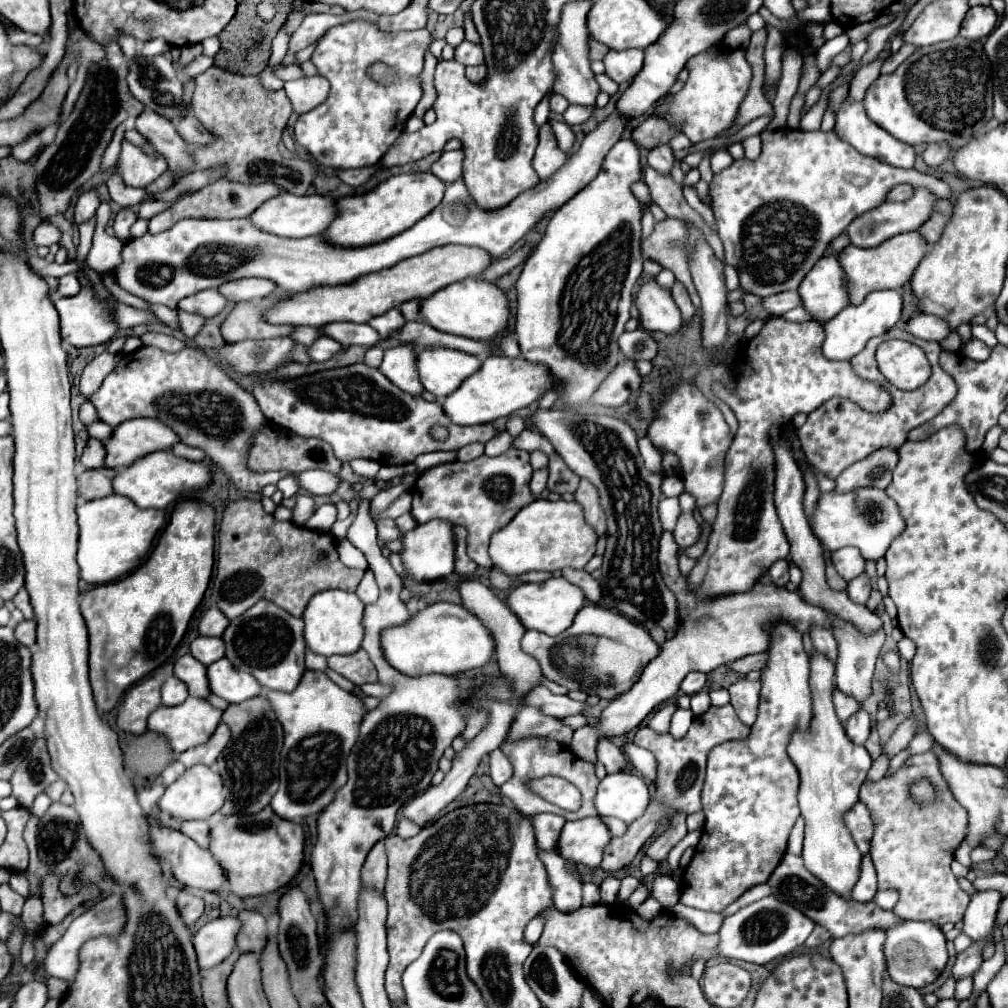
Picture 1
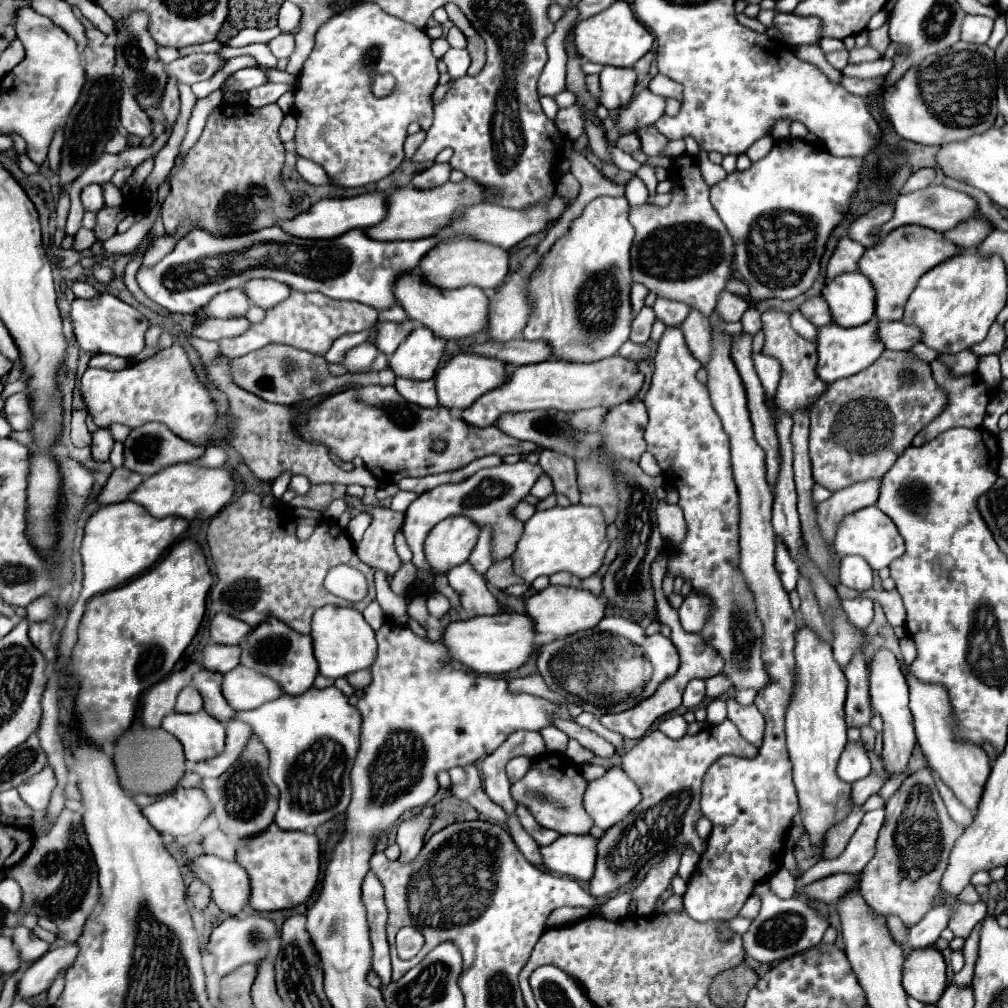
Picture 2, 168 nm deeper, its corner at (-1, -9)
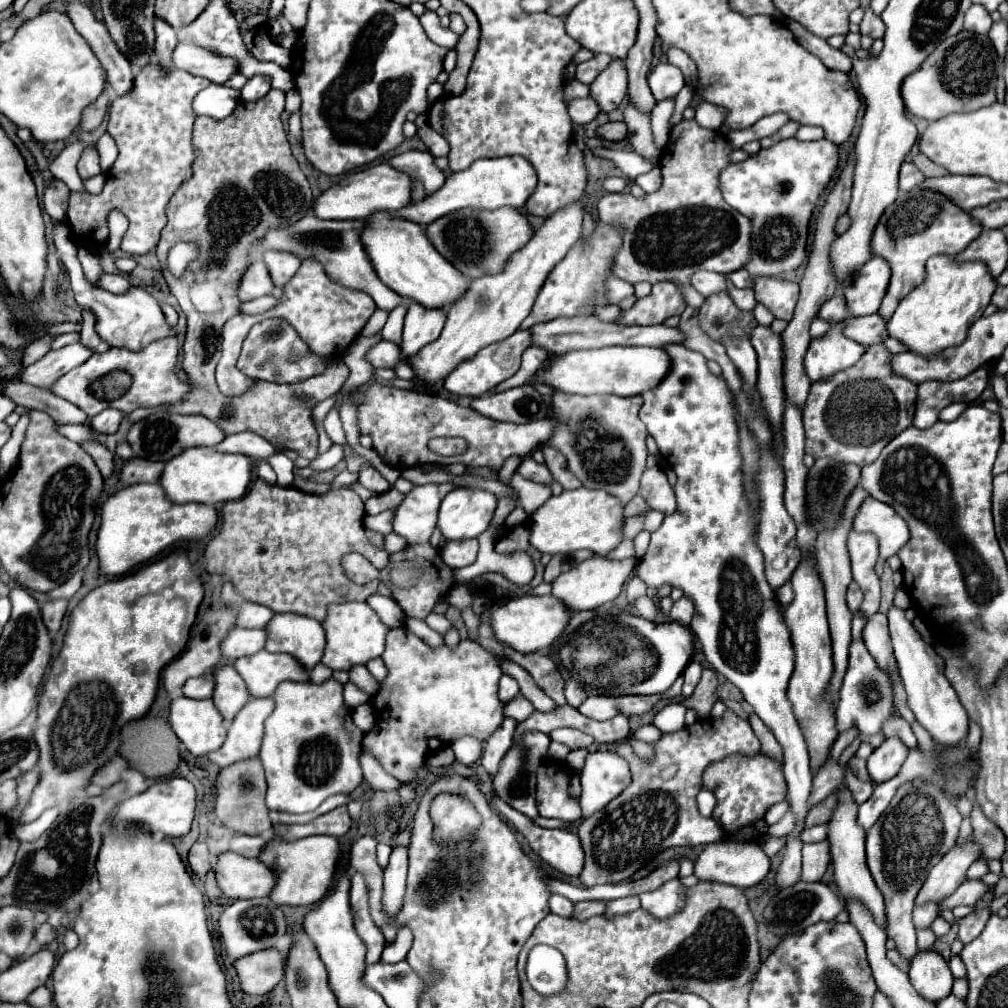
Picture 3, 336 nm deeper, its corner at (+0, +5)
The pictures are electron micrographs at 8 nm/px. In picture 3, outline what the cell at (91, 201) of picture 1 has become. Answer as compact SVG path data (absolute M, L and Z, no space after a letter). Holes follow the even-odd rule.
M87 144L83 154L81 154L81 160L77 164L77 170L81 174L81 178L91 178L91 176L97 176L101 174L101 166L99 166L99 152L93 144Z

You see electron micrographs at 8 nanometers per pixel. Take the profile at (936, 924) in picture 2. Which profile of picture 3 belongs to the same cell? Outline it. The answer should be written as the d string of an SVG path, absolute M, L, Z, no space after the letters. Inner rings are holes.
M967 880L945 902L941 902L939 910L943 910L943 908L951 910L955 906L975 906L991 890L993 890L993 886L987 886L983 880Z

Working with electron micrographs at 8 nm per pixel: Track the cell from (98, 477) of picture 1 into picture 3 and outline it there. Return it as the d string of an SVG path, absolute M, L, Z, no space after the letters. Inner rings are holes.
M131 458L127 460L121 480L125 484L139 484L139 482L157 482L161 472L165 468L165 462L153 462L145 458Z

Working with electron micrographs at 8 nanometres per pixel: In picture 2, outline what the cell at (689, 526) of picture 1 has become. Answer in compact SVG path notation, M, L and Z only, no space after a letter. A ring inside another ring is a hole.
M660 502L658 506L658 528L660 534L670 540L672 544L678 544L686 538L686 518L680 506L670 506L666 502Z

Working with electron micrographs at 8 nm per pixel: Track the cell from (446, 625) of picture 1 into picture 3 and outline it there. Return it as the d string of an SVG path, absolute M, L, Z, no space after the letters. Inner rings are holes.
M523 596L523 598L503 598L491 608L491 626L497 640L513 646L517 652L537 652L551 646L567 622L573 610L569 610L559 598L551 596Z

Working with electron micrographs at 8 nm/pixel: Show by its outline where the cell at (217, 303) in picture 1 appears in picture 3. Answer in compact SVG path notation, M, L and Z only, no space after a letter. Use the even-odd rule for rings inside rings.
M255 260L249 270L245 272L245 278L241 280L241 302L247 302L247 300L255 300L259 296L267 296L271 294L271 290L275 288L271 276L269 276L269 270L265 266L263 260Z

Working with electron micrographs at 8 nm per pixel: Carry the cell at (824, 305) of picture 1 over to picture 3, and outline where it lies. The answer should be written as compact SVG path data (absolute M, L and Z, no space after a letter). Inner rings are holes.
M873 256L865 266L861 266L859 274L855 274L855 280L847 282L843 290L851 316L867 316L877 312L887 292L889 278L889 262L881 256Z

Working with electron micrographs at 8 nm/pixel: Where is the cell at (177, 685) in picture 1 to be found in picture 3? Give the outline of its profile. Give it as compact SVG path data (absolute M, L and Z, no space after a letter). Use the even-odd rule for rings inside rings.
M213 674L189 678L189 682L185 682L185 686L183 686L183 694L189 696L189 698L195 698L195 700L211 698L213 690L215 690L215 678L213 678Z

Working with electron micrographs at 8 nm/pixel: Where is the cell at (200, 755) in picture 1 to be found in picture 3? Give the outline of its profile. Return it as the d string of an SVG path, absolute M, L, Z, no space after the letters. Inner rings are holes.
M253 698L249 704L245 704L231 722L225 744L209 754L209 760L221 768L227 768L235 762L257 758L263 738L263 722L273 708L273 698Z

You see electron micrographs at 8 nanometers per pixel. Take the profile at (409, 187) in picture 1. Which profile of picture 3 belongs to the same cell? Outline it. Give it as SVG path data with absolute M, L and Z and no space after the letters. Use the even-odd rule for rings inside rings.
M503 156L503 158L495 158L495 160L477 160L467 170L451 174L445 180L443 188L437 190L437 194L431 194L429 198L421 200L421 202L411 202L405 210L397 210L395 214L401 216L401 218L409 218L411 222L429 224L429 222L445 216L445 214L449 214L453 210L461 210L465 206L489 208L489 210L495 210L495 208L501 208L501 206L521 208L521 206L525 206L525 202L533 194L535 186L537 186L537 172L521 156Z

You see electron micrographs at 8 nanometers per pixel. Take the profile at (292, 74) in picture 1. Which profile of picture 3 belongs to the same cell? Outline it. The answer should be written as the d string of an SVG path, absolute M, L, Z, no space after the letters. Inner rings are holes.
M185 42L175 46L173 66L205 76L215 84L225 84L237 72L237 62L233 62L233 58L215 58L215 54L209 54L209 50L201 50L199 46Z

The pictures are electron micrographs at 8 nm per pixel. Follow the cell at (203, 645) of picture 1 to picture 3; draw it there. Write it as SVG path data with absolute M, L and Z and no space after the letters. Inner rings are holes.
M235 628L229 632L225 642L221 644L221 650L225 658L241 658L241 656L251 656L259 650L265 648L267 632L265 630L247 630L247 628Z

